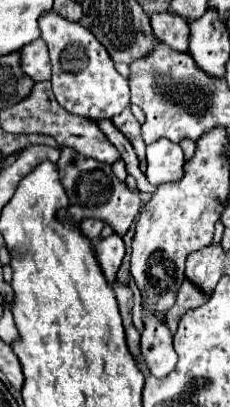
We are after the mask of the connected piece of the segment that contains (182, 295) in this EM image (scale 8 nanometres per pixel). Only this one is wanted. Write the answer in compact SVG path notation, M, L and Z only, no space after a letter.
M185 279L185 283L183 283L183 285L179 287L179 291L177 291L177 301L175 301L175 305L169 309L167 319L165 319L169 331L175 333L179 319L181 319L187 311L191 311L191 309L195 309L195 307L201 307L207 299L209 299L207 295L203 295L193 283L189 283L189 281Z

